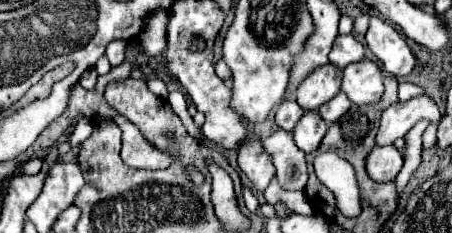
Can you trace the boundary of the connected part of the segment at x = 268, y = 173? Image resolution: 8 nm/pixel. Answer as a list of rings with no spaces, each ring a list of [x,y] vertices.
[[[258,137],[248,139],[240,147],[238,167],[242,169],[242,173],[248,177],[250,185],[256,191],[264,191],[276,175],[272,155],[266,155],[266,151],[262,151],[262,141]]]

